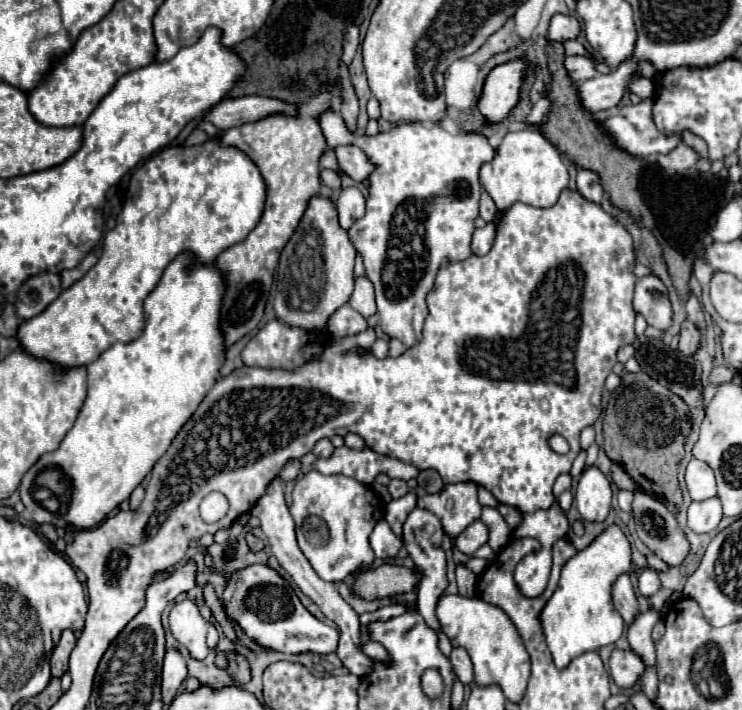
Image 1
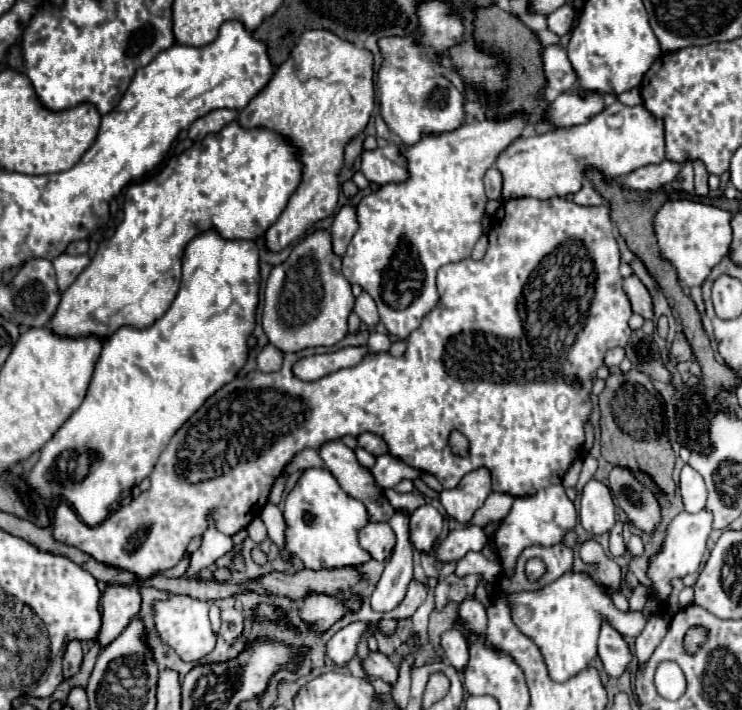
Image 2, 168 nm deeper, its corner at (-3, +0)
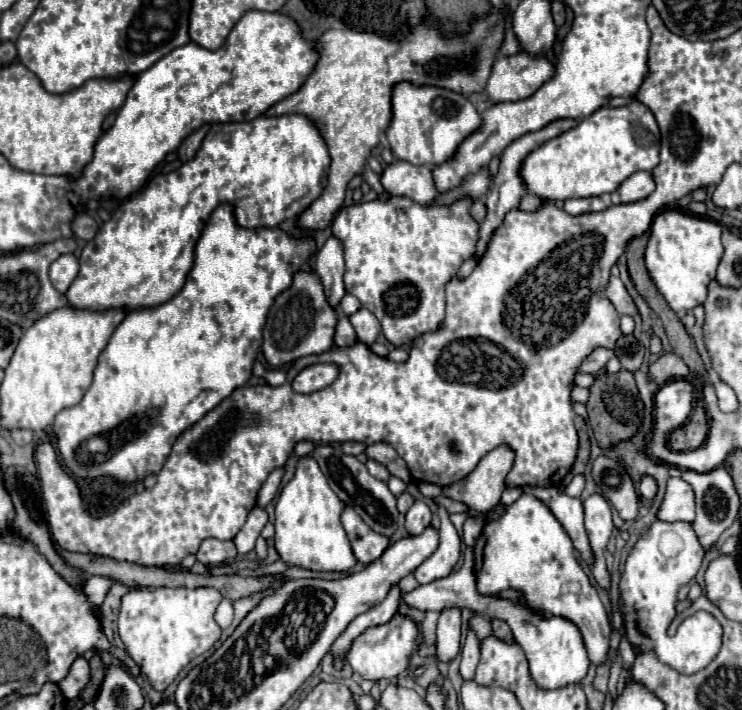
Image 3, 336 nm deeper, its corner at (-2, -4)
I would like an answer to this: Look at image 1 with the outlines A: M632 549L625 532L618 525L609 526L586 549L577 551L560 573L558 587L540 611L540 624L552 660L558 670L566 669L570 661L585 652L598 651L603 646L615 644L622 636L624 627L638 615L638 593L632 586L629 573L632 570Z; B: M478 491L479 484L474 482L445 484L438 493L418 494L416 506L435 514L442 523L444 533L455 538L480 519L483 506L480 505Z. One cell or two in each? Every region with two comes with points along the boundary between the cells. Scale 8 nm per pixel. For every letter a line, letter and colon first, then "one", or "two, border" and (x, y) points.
A: two, border (628, 573), (622, 573), (611, 584), (610, 588), (613, 608), (626, 625)
B: one

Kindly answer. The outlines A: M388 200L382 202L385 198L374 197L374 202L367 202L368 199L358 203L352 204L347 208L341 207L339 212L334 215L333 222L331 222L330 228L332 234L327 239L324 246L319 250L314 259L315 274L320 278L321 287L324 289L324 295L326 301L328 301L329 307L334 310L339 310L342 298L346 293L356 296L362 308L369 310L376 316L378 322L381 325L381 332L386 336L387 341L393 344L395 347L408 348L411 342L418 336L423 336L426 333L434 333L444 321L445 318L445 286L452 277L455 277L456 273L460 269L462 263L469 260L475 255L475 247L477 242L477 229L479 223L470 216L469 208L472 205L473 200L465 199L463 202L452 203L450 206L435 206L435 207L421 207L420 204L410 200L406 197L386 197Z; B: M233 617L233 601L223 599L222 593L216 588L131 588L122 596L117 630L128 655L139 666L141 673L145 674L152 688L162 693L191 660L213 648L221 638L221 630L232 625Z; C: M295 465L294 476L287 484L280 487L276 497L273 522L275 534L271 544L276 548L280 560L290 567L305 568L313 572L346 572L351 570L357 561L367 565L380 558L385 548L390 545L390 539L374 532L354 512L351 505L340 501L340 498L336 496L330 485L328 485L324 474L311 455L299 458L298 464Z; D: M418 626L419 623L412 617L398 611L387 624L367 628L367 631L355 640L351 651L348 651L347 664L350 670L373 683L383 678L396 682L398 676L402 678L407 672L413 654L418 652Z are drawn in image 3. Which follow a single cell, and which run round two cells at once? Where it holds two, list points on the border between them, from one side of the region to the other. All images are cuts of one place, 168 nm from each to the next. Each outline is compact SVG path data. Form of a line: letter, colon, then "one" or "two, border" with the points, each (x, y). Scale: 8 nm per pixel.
A: two, border (331, 236), (333, 235), (339, 241), (343, 249), (344, 270), (342, 281), (347, 292)
B: two, border (222, 598), (214, 612), (215, 621), (221, 629)
C: two, border (343, 503), (340, 511), (340, 522), (356, 561)
D: one

